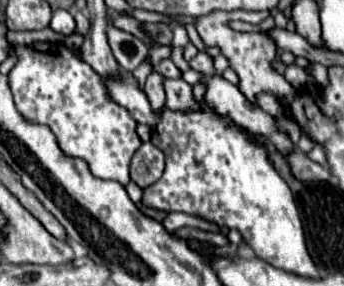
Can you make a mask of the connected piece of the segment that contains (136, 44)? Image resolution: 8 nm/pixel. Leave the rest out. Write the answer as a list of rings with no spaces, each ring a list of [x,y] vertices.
[[[112,25],[108,27],[108,43],[120,67],[128,73],[132,73],[148,55],[148,47],[142,41],[126,31],[114,29]]]

